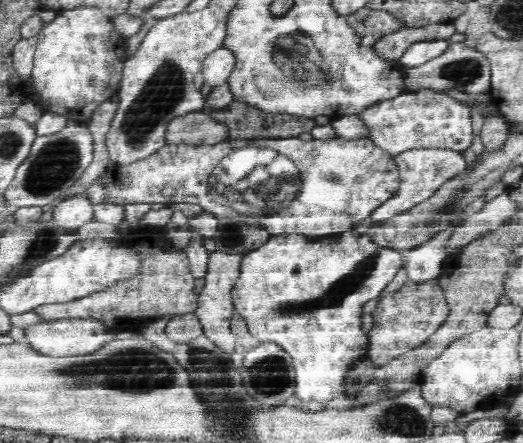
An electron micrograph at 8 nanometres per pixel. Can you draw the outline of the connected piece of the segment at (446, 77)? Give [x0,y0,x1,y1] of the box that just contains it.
[399,42,492,95]

